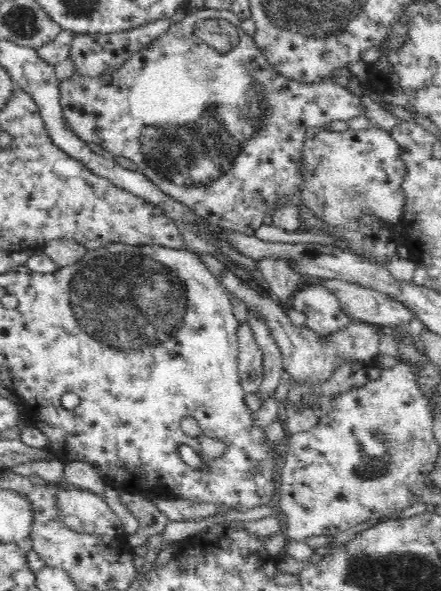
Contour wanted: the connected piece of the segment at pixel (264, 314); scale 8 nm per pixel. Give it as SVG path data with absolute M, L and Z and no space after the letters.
M205 252L194 254L207 266L207 269L220 281L220 284L231 296L243 301L250 313L265 322L265 326L271 331L271 336L275 338L277 346L281 349L281 362L283 362L283 368L291 380L307 380L307 382L323 380L331 376L331 373L335 373L333 369L339 365L339 358L349 358L351 361L367 361L372 360L380 353L380 340L383 337L384 329L369 324L369 322L353 320L346 329L339 331L335 336L327 338L325 341L307 328L298 329L295 327L287 315L287 308L282 309L276 298L271 296L268 291L263 293L257 291L247 281L243 281L239 275L229 271L227 262Z

